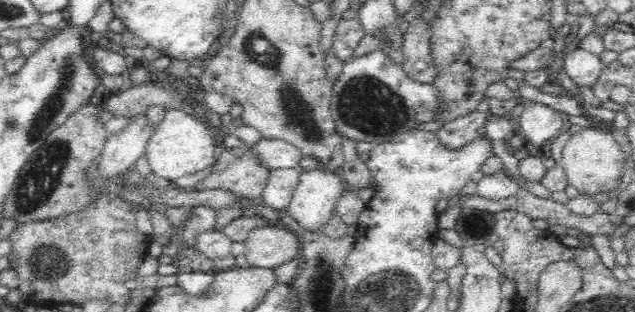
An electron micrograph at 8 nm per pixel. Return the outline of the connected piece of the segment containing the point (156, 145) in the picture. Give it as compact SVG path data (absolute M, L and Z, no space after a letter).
M169 109L158 124L153 137L149 139L146 149L149 167L157 178L165 178L173 185L178 178L193 175L216 163L220 145L200 116L191 116L181 109Z

